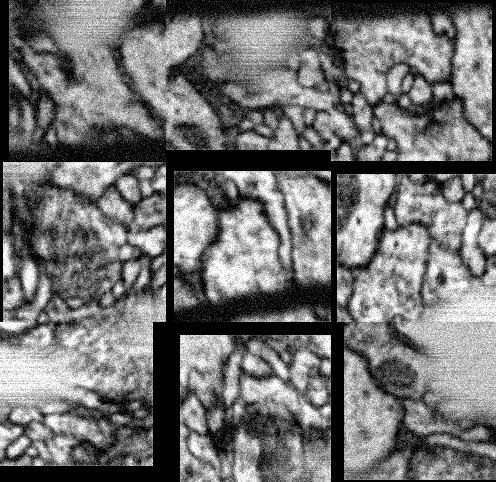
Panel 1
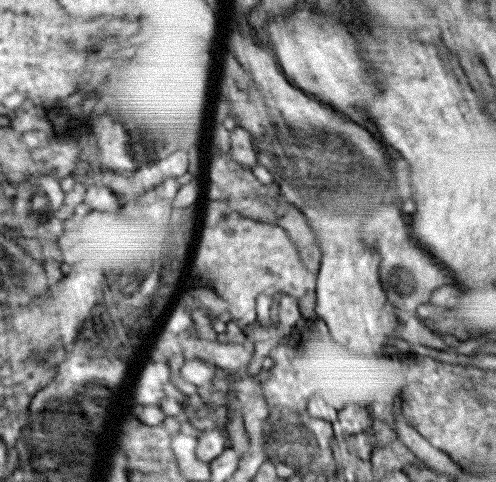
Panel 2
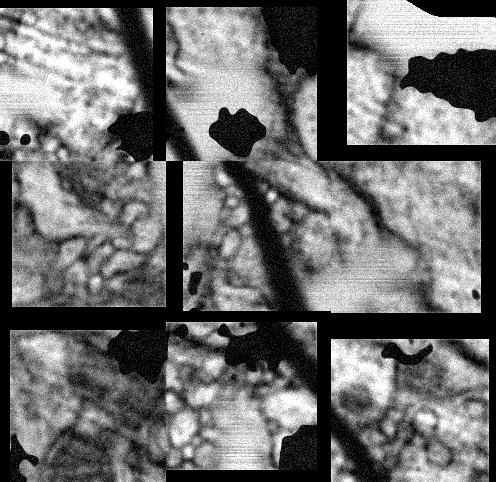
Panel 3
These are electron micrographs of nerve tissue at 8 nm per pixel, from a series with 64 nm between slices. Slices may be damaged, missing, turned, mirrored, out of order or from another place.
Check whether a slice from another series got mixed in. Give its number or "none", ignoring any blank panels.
none

